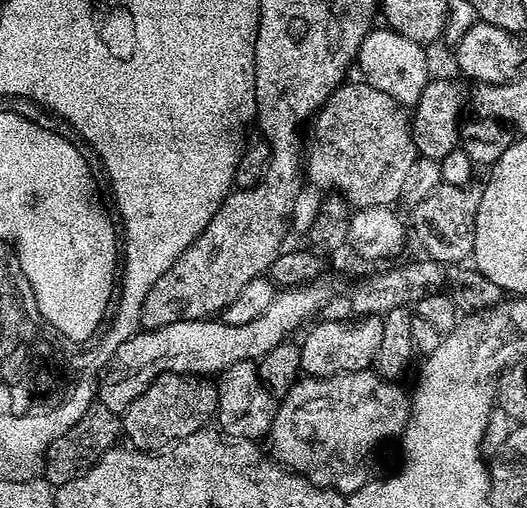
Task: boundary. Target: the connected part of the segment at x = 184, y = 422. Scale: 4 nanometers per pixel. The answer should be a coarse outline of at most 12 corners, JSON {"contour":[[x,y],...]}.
{"contour":[[167,371],[125,411],[129,448],[159,453],[217,418],[211,378]]}

